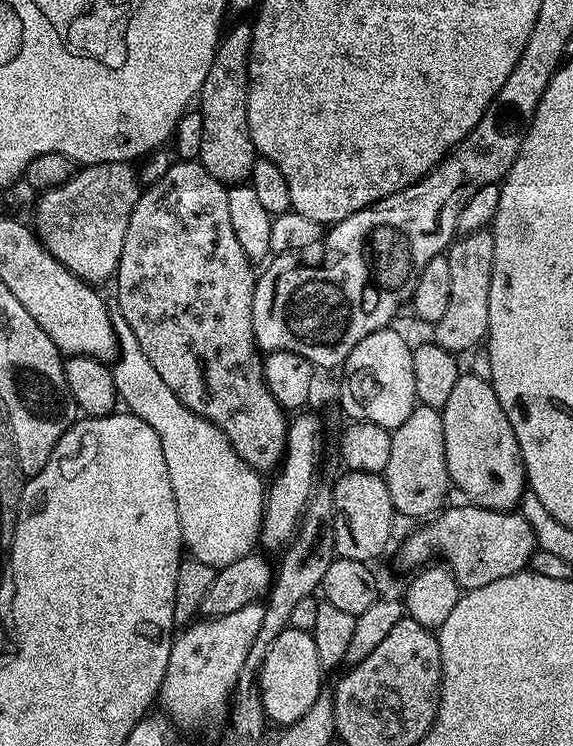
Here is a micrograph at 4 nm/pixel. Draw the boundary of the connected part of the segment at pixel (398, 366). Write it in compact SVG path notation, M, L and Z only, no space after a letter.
M391 326L380 328L374 334L362 338L354 350L344 360L342 365L342 387L340 389L339 407L344 407L344 412L353 421L365 420L371 424L377 424L386 429L394 429L402 426L406 418L410 418L412 411L418 406L416 391L414 390L414 362L412 361L412 349L408 348L401 338L394 332Z

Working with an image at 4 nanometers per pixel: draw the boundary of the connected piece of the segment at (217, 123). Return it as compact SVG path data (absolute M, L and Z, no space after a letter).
M246 22L230 28L221 35L214 62L210 62L210 74L206 74L206 82L202 82L198 97L198 111L202 118L198 163L211 176L228 186L247 181L258 159L248 125L248 59L252 45L252 24Z

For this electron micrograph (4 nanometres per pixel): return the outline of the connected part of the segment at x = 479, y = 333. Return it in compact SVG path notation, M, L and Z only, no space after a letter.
M477 230L453 239L446 255L450 262L450 306L435 324L434 343L453 354L475 349L485 343L490 322L490 278L494 262L494 238L491 231Z

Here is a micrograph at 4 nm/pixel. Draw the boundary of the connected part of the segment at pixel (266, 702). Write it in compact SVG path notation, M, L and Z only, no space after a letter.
M287 627L270 646L259 672L258 691L265 717L276 724L284 724L280 726L299 724L322 694L320 671L322 665L312 633Z

